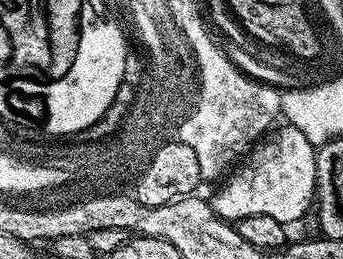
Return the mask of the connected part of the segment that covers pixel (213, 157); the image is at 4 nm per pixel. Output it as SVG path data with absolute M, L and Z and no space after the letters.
M222 47L208 53L198 51L198 63L202 63L202 103L178 138L196 153L200 173L206 181L221 180L275 126L274 118L278 119L282 110L282 96L271 84L250 78L226 55Z

